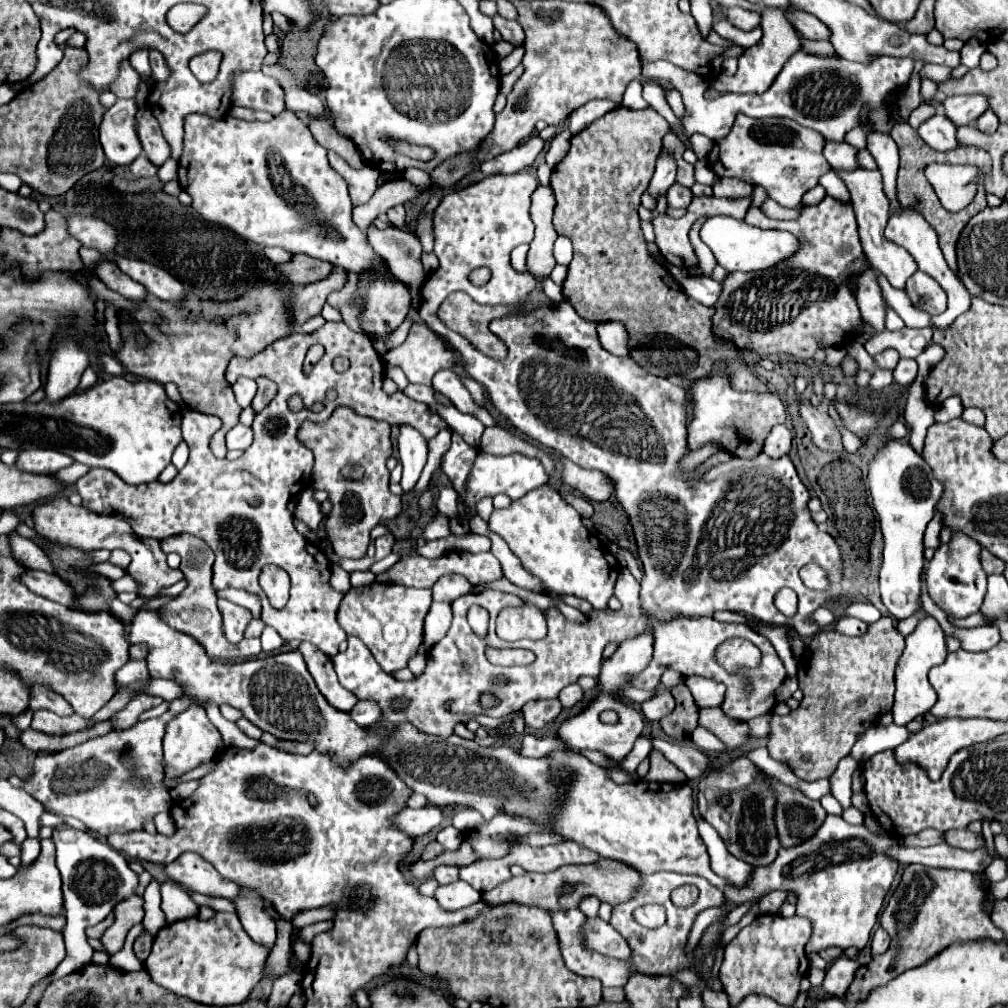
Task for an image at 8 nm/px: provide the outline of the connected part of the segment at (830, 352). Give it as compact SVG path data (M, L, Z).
M824 347L826 351L826 363L828 365L838 365L844 359L844 347Z

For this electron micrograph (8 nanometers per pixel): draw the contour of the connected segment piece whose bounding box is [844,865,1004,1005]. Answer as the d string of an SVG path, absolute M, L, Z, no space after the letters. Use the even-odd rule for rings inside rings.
M908 865L902 881L892 893L880 923L890 935L890 947L886 953L872 955L872 961L856 971L854 981L846 991L846 1003L854 1005L862 1001L868 991L888 983L906 969L926 963L930 957L956 941L974 941L988 937L992 941L1004 941L1004 933L992 923L990 913L984 907L988 889L980 885L974 873L968 871L940 871L924 865Z

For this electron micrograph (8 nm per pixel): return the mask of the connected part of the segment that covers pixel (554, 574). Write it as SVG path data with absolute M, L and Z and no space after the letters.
M542 485L522 499L512 501L508 509L494 509L488 525L508 543L522 567L542 581L546 591L588 599L594 609L607 608L618 577L618 561L608 547L582 525L578 511L568 505L556 489Z

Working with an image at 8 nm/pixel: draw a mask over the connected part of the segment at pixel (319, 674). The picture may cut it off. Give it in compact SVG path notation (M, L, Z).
M300 643L298 651L304 655L304 661L308 665L310 675L314 677L320 693L340 711L352 711L356 705L356 697L346 691L336 677L336 671L332 667L332 659L324 655L320 649L316 649L312 643Z

